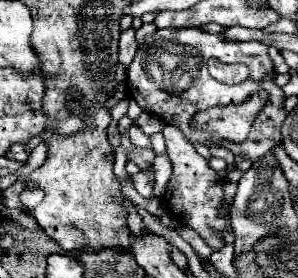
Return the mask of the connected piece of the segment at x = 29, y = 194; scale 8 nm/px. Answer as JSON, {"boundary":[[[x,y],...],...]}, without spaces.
{"boundary":[[[24,188],[20,192],[20,202],[24,204],[26,210],[36,208],[36,204],[40,204],[44,198],[44,192],[40,192],[40,188]]]}

